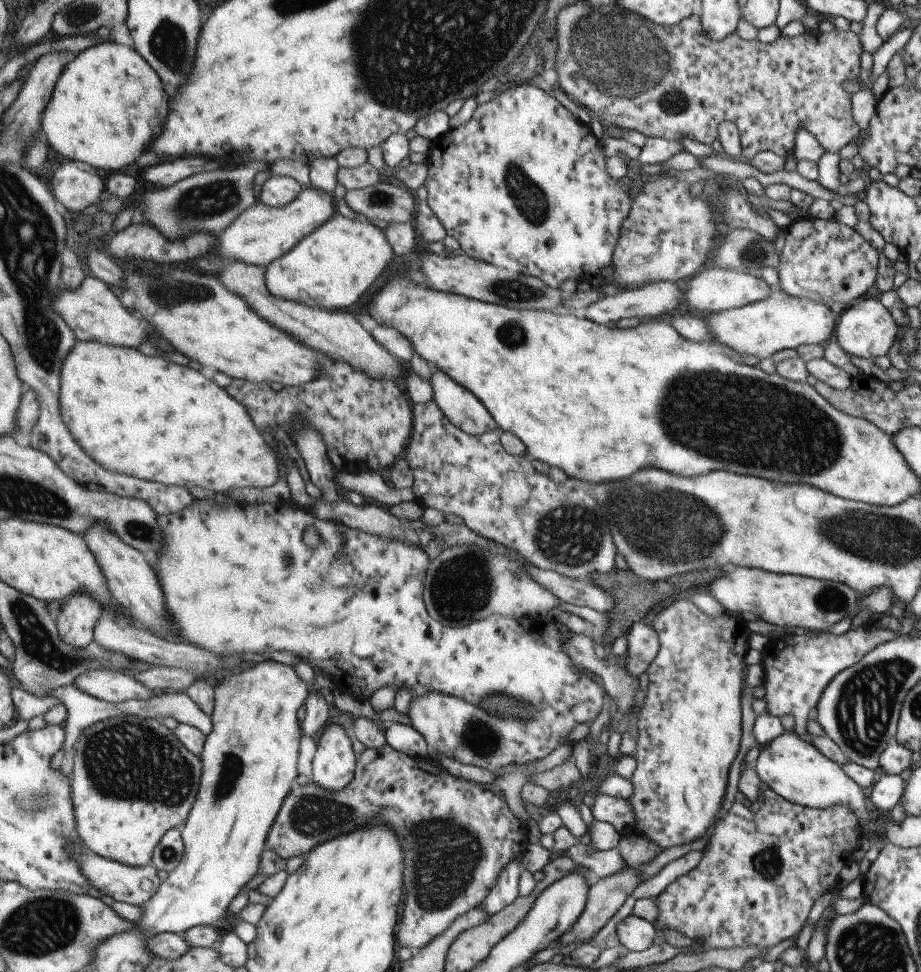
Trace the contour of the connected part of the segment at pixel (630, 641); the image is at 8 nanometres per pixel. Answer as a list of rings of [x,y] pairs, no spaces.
[[[642,620],[634,622],[624,636],[627,640],[627,651],[619,661],[624,663],[626,670],[634,674],[640,682],[640,676],[647,673],[648,667],[660,650],[660,640],[651,624]]]

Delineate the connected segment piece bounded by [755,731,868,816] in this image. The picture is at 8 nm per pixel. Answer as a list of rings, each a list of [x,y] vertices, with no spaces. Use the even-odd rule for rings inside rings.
[[[786,731],[760,747],[755,769],[758,778],[770,790],[790,802],[822,810],[840,804],[848,806],[856,815],[867,816],[867,791],[861,789],[837,762],[828,760],[807,738],[793,731]]]

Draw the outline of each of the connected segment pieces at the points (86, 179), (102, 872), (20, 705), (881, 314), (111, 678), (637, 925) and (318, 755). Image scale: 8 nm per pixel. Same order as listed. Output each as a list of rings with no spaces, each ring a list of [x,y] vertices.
[[[66,160],[52,174],[50,188],[59,205],[68,211],[80,212],[99,202],[104,182],[90,166]]]
[[[66,838],[64,848],[66,848],[66,854],[70,856],[70,860],[78,866],[78,870],[86,876],[86,880],[92,884],[92,887],[116,901],[126,902],[126,904],[132,904],[132,906],[143,906],[160,888],[161,880],[158,878],[157,870],[151,864],[145,867],[134,867],[116,862],[113,859],[106,859],[98,856],[89,848],[86,848],[82,841],[78,842],[74,838]]]
[[[7,674],[8,681],[11,685],[11,697],[16,706],[16,717],[22,720],[32,720],[34,716],[44,716],[50,708],[62,704],[58,698],[54,696],[47,696],[38,698],[38,696],[32,696],[24,690],[23,686],[20,686],[15,676]]]
[[[863,299],[852,302],[845,307],[842,315],[837,318],[836,322],[836,341],[850,354],[858,358],[878,358],[888,354],[892,348],[894,340],[897,337],[898,326],[890,311],[878,300]]]
[[[112,670],[86,671],[76,676],[72,684],[86,692],[92,698],[105,700],[109,703],[124,702],[126,700],[150,700],[155,692],[150,692],[144,684],[138,684],[128,674],[112,672]]]
[[[633,914],[616,925],[616,934],[621,944],[631,951],[642,952],[659,942],[657,930],[654,930],[652,923]]]
[[[328,724],[322,731],[312,760],[314,784],[332,792],[348,786],[354,776],[358,757],[352,748],[353,741],[352,735],[346,734],[344,726]]]

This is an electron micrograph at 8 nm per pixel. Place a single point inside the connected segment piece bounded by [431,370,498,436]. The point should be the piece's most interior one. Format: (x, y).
(460, 406)

